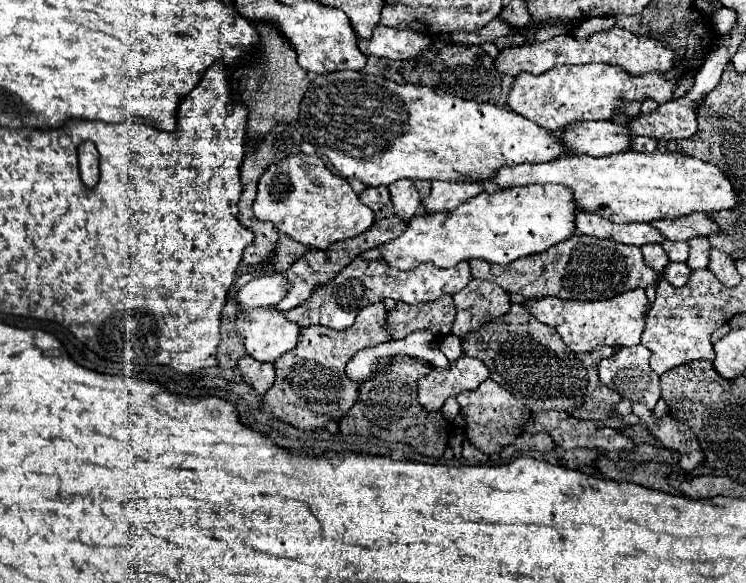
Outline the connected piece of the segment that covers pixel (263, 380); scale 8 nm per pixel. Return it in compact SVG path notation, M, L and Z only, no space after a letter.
M243 354L239 358L239 370L259 396L263 396L273 386L275 364L261 364L259 360L253 360L249 354Z

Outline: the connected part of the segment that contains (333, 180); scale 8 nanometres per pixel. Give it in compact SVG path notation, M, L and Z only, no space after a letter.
M297 154L269 166L259 180L253 212L259 220L273 222L279 232L319 250L329 248L337 240L353 238L373 224L373 210L361 204L349 182L343 176L333 174L317 154Z

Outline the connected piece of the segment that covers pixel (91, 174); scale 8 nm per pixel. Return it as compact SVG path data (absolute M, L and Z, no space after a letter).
M83 142L79 148L79 170L81 170L81 180L85 186L95 186L99 180L99 152L93 142Z

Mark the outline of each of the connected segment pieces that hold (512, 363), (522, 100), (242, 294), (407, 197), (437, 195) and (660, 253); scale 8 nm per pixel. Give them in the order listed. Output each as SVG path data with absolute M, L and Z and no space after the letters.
M513 304L505 316L469 332L461 338L461 344L465 354L483 360L491 378L517 396L517 400L527 404L531 412L559 410L575 418L601 420L615 430L625 428L625 424L611 412L611 406L617 404L621 396L611 388L605 388L595 372L599 360L619 348L599 348L593 354L575 354L565 348L565 342L553 332L553 328L541 324L535 316L529 316L523 304Z
M581 64L581 66L557 66L545 74L533 76L521 72L515 78L513 88L507 96L507 104L513 112L525 116L527 120L543 126L549 132L561 130L565 124L573 120L609 120L617 114L619 100L643 100L653 98L655 102L663 104L673 100L673 88L679 80L675 70L667 74L649 72L645 76L629 76L619 66L609 64Z
M265 274L243 288L239 288L235 300L239 304L239 310L249 310L255 306L275 306L281 296L285 296L285 288L289 288L289 280L279 274Z
M397 180L389 186L389 192L391 192L393 204L395 204L395 212L405 222L409 222L417 210L417 202L419 202L419 192L417 192L415 184L411 180Z
M431 180L431 194L423 200L425 212L443 212L453 210L465 200L471 200L483 190L483 184L473 184L473 180L461 180L461 182L443 182L443 180Z
M645 244L645 246L641 246L641 250L643 250L643 256L645 256L645 262L651 268L655 268L657 272L663 272L663 266L669 264L669 258L667 258L661 244Z

